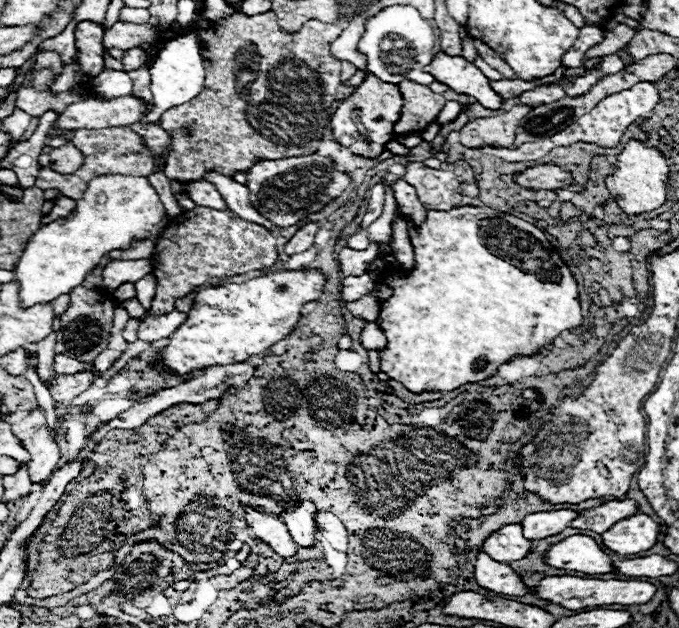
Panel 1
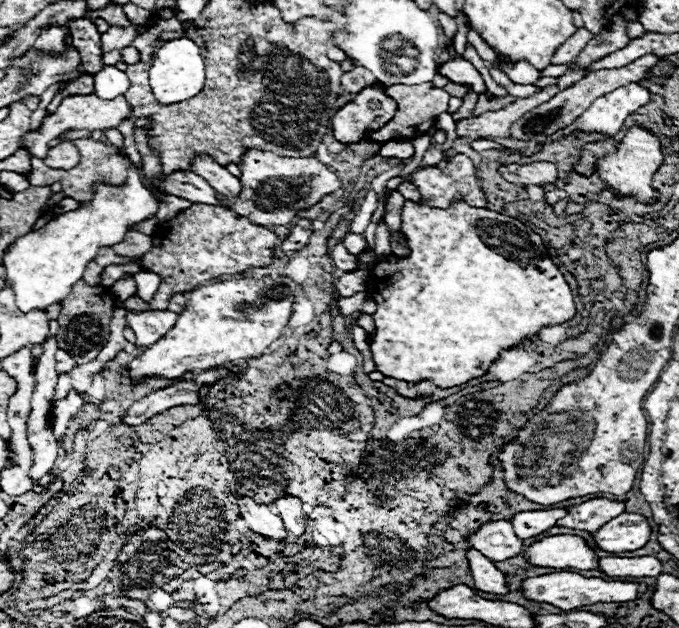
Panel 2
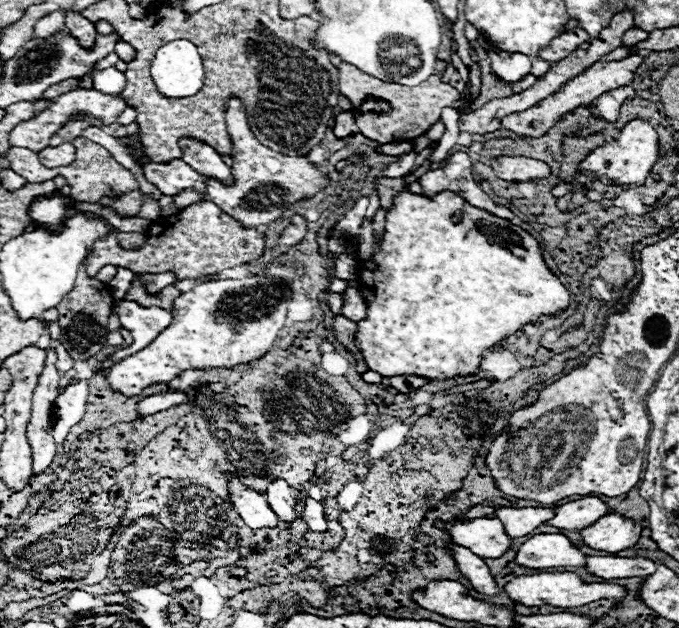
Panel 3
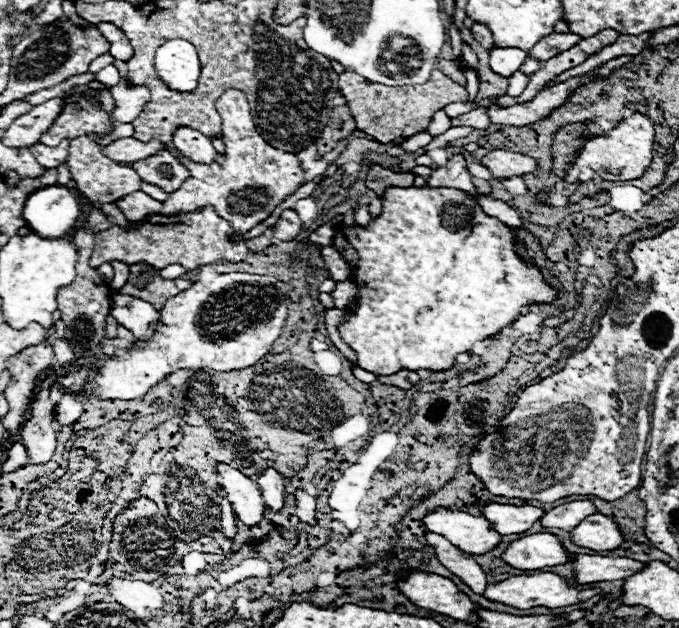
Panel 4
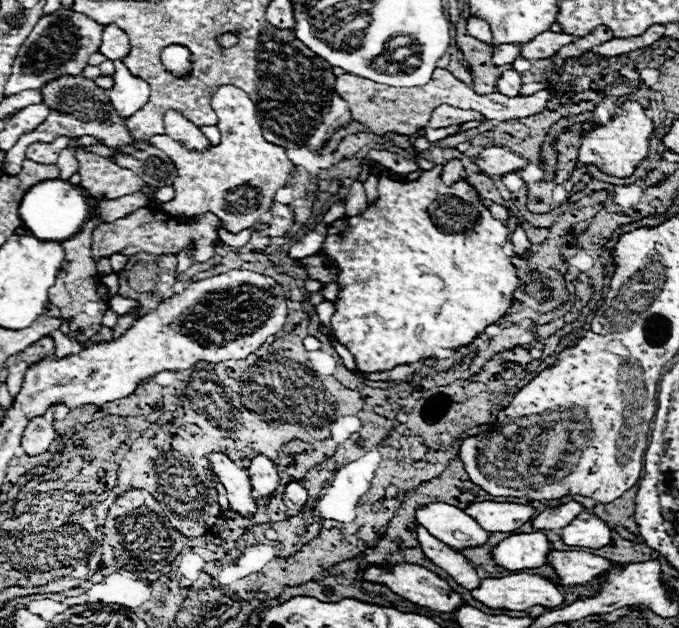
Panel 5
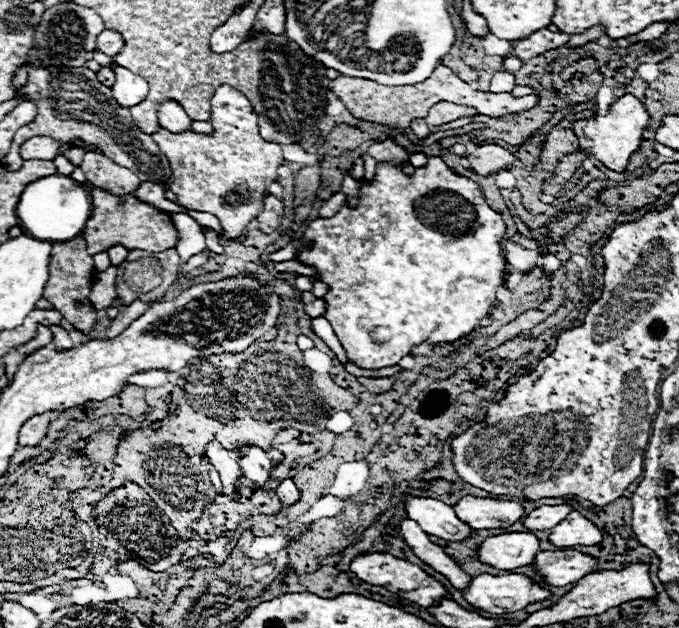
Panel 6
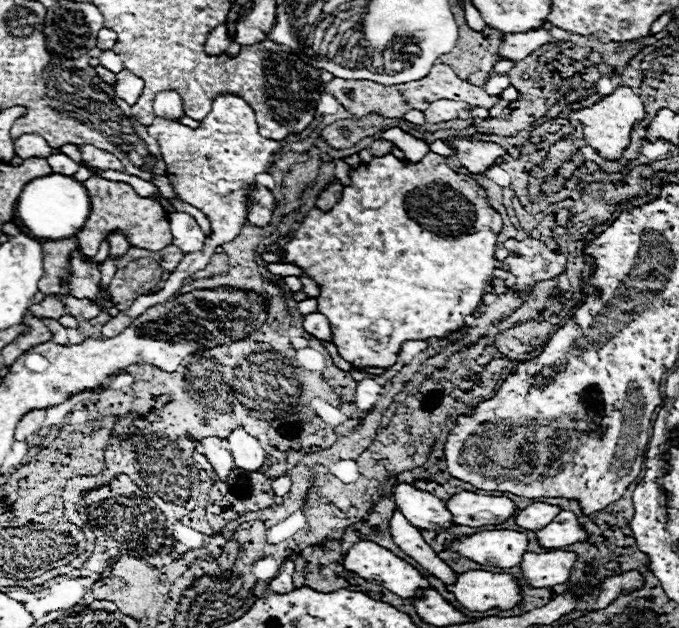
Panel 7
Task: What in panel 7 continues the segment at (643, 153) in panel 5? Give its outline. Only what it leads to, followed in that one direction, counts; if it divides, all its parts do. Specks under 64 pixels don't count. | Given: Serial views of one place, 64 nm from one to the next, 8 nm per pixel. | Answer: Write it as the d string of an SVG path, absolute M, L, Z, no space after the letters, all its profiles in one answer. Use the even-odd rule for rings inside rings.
M616 88L614 94L606 96L604 100L596 102L592 108L584 108L578 112L570 112L570 122L572 124L582 124L582 134L584 142L592 146L602 158L606 160L618 160L622 152L630 146L630 136L632 136L632 126L646 116L642 100L630 90L630 88Z

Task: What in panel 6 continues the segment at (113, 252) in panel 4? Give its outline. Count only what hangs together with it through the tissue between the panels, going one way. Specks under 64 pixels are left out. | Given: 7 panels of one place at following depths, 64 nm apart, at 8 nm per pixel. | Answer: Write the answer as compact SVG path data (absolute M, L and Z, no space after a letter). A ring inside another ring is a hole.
M98 188L90 190L92 194L92 214L82 230L82 238L88 242L88 252L94 256L98 252L108 250L110 246L122 244L128 250L148 250L148 252L164 252L168 248L176 248L178 232L170 220L170 214L154 208L152 204L140 202L134 194L124 196L124 206L120 206L118 196L110 196Z

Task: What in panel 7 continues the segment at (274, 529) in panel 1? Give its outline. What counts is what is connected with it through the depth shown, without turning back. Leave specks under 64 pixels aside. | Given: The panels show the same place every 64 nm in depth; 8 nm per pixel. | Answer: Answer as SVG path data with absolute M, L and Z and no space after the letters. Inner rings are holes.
M210 436L210 438L204 438L202 440L202 450L204 450L202 454L214 466L218 478L224 480L224 482L228 482L228 476L234 470L234 458L232 458L230 448L222 440Z

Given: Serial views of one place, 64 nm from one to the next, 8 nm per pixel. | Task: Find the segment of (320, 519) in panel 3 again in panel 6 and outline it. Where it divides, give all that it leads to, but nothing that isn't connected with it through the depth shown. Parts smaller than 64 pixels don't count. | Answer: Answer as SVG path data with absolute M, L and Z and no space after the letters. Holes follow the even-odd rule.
M290 478L280 482L280 486L276 488L276 494L282 500L282 504L294 504L300 500L300 490L296 488L296 484Z

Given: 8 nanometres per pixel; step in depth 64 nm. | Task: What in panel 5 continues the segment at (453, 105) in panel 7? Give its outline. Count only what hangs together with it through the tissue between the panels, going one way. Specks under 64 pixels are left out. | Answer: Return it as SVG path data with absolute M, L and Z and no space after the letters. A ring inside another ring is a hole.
M438 106L434 112L432 112L432 118L430 118L430 124L428 128L446 128L446 126L452 126L452 124L464 124L464 122L470 122L470 120L478 120L478 122L484 122L486 118L476 112L476 110L460 110L460 108L452 108L452 106Z

